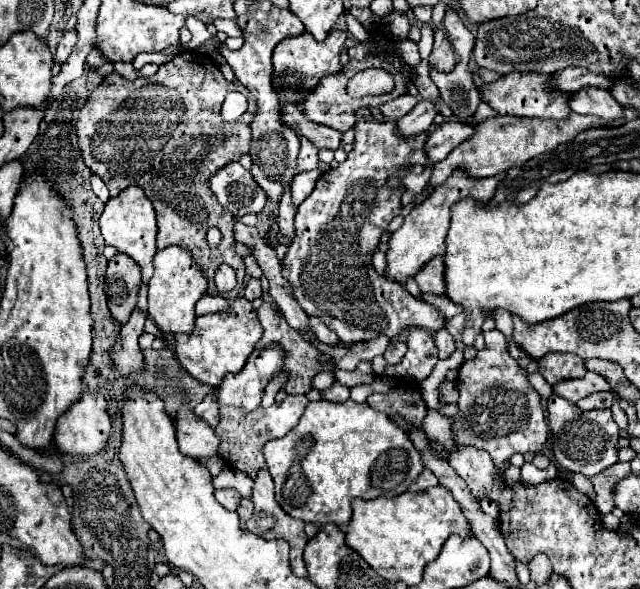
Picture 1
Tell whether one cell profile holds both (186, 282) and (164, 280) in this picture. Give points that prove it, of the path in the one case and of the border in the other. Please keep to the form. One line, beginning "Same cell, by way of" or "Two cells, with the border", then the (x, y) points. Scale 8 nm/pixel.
Same cell, by way of (175, 280)

